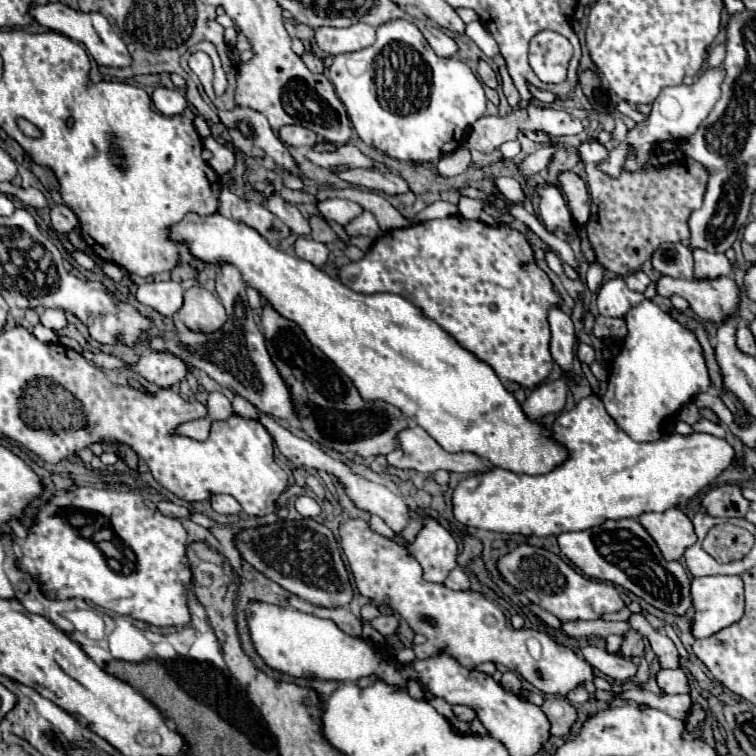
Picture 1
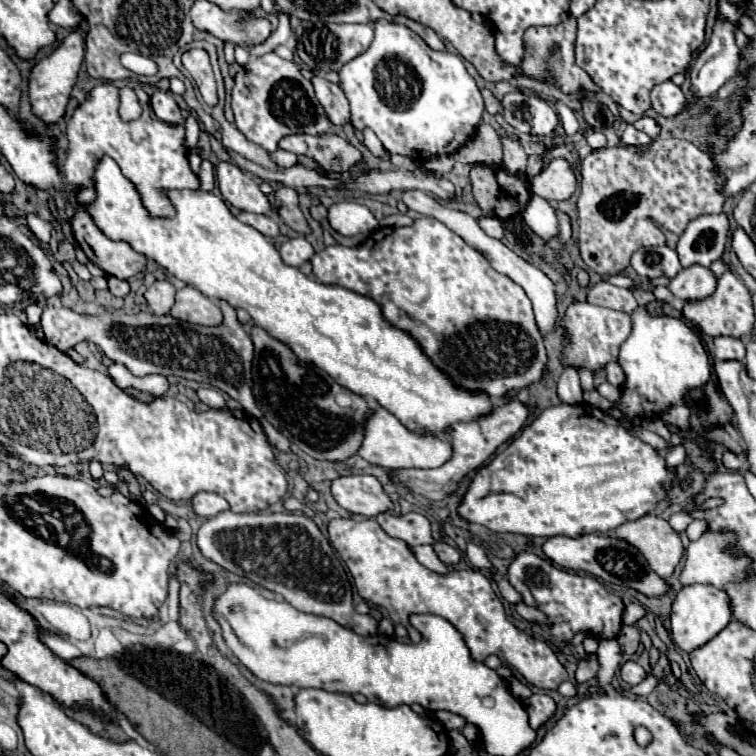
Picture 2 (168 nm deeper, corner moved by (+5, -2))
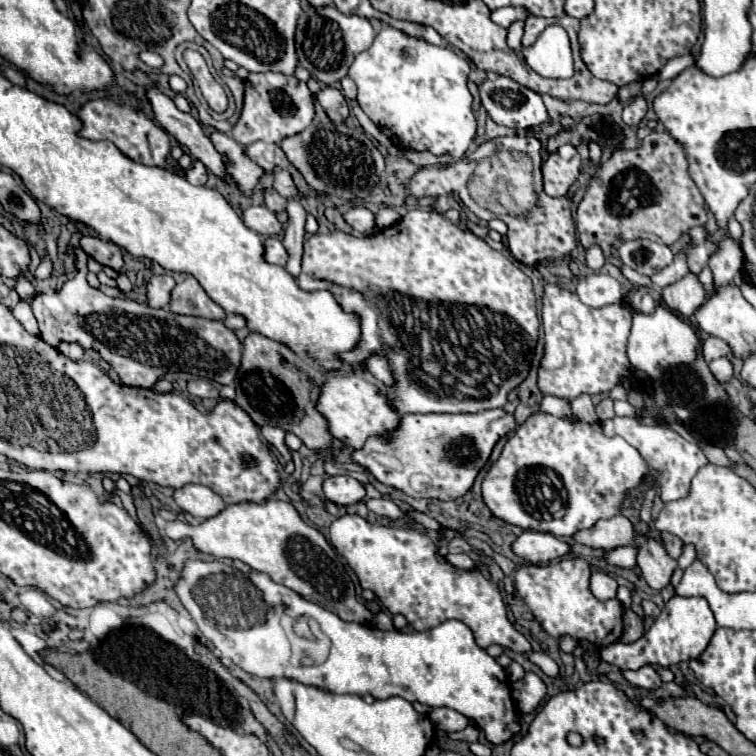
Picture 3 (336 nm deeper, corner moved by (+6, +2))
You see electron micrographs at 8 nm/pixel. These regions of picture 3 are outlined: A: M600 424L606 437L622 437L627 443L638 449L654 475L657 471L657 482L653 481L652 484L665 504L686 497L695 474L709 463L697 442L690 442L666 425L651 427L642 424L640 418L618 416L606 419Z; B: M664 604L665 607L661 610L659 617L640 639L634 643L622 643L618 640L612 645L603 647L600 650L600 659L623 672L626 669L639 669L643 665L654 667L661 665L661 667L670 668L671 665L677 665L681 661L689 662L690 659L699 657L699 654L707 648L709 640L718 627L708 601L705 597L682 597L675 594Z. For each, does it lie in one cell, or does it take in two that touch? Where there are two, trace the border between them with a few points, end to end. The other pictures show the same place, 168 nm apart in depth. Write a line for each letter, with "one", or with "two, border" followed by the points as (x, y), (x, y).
A: one
B: one

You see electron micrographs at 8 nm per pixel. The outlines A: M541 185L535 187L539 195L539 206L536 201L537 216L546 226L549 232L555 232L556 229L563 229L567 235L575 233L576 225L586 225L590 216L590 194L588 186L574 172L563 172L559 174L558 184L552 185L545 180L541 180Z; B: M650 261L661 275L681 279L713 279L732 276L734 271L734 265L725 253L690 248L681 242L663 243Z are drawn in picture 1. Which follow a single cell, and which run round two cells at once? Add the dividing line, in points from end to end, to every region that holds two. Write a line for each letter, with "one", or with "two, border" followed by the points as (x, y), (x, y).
A: two, border (558, 184), (567, 204), (576, 224)
B: two, border (692, 248), (693, 263), (694, 277)

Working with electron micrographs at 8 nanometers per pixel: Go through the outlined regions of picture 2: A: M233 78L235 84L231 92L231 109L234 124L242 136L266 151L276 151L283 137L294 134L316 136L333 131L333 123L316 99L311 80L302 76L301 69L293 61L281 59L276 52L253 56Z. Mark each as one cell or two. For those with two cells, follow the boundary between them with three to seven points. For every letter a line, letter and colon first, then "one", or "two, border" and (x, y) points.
A: one

